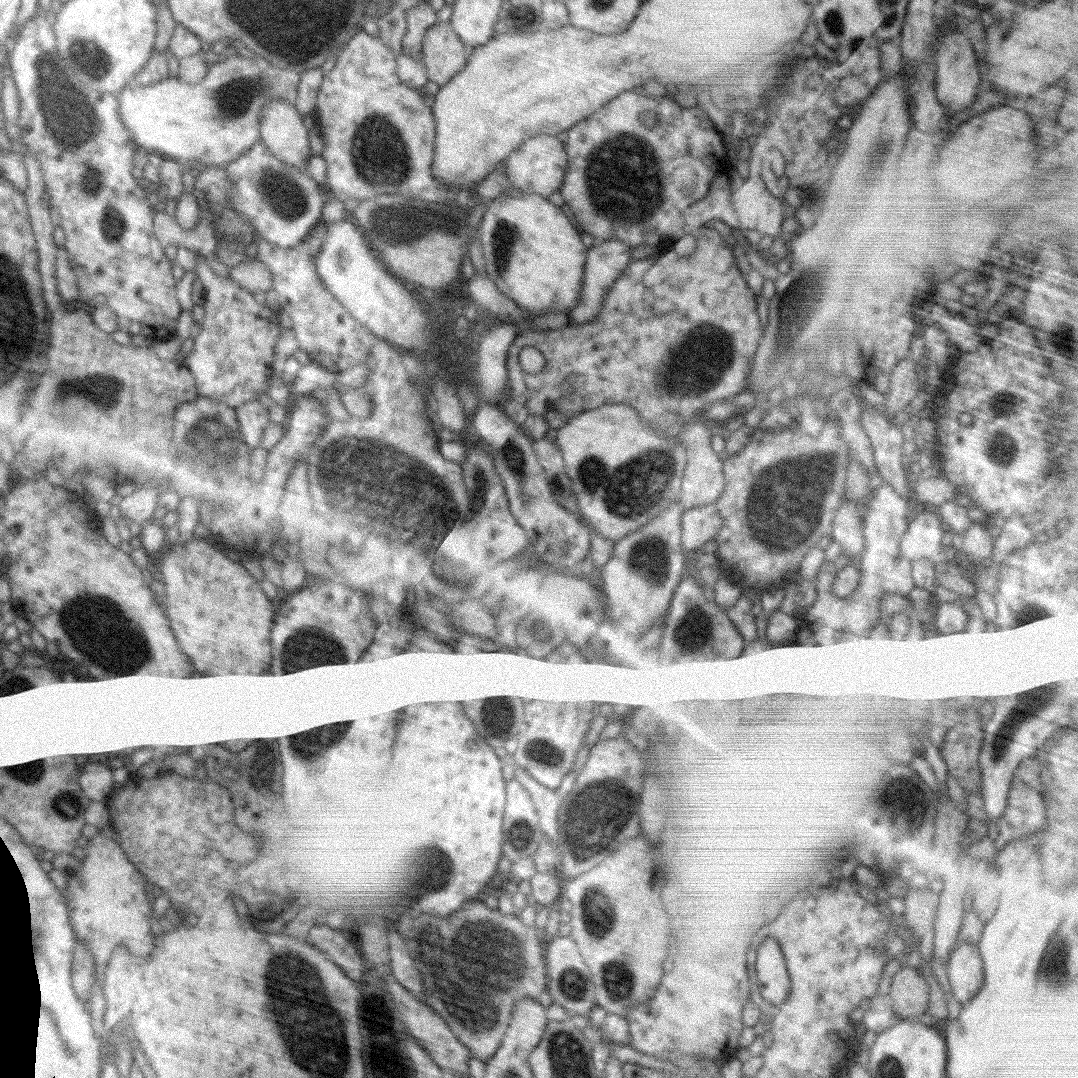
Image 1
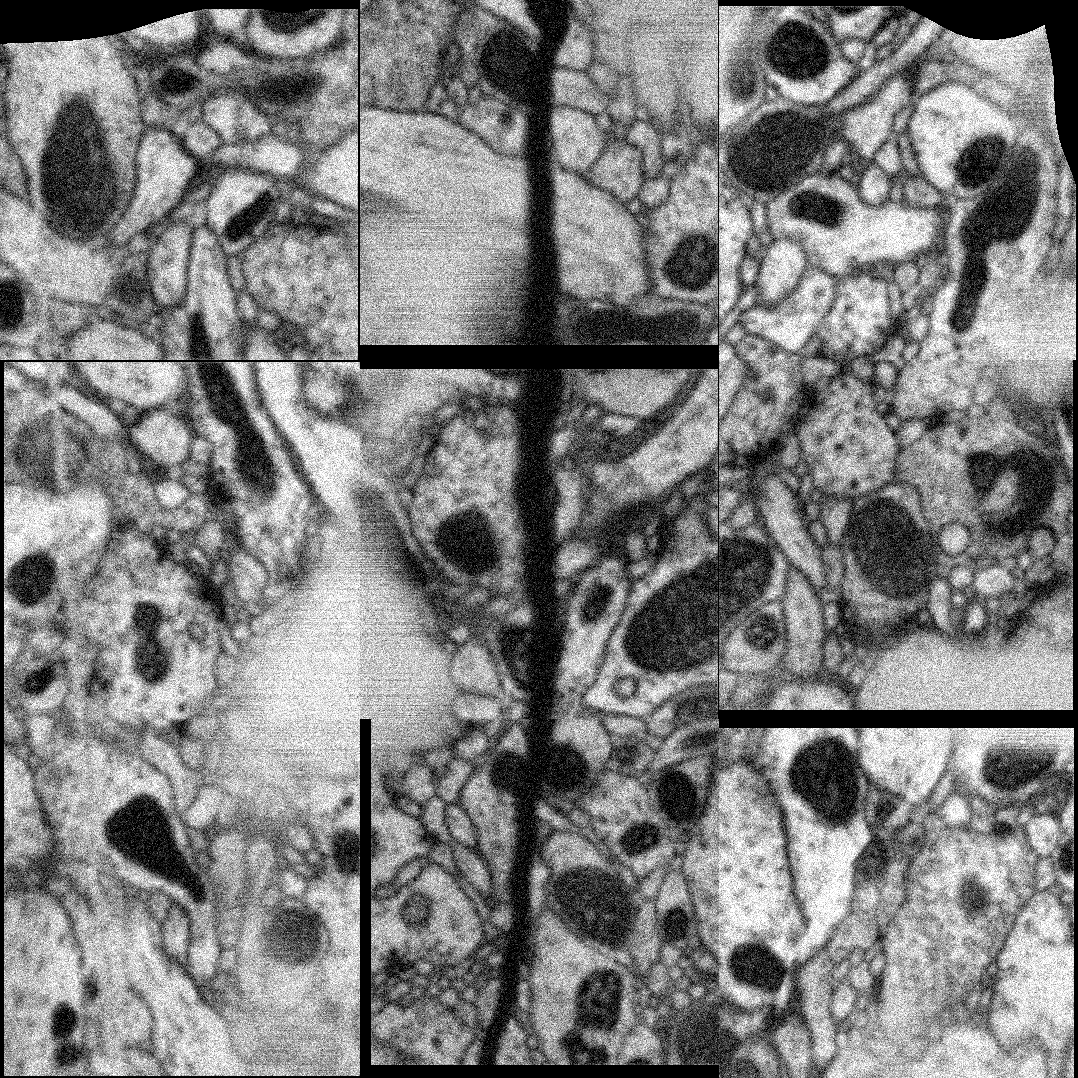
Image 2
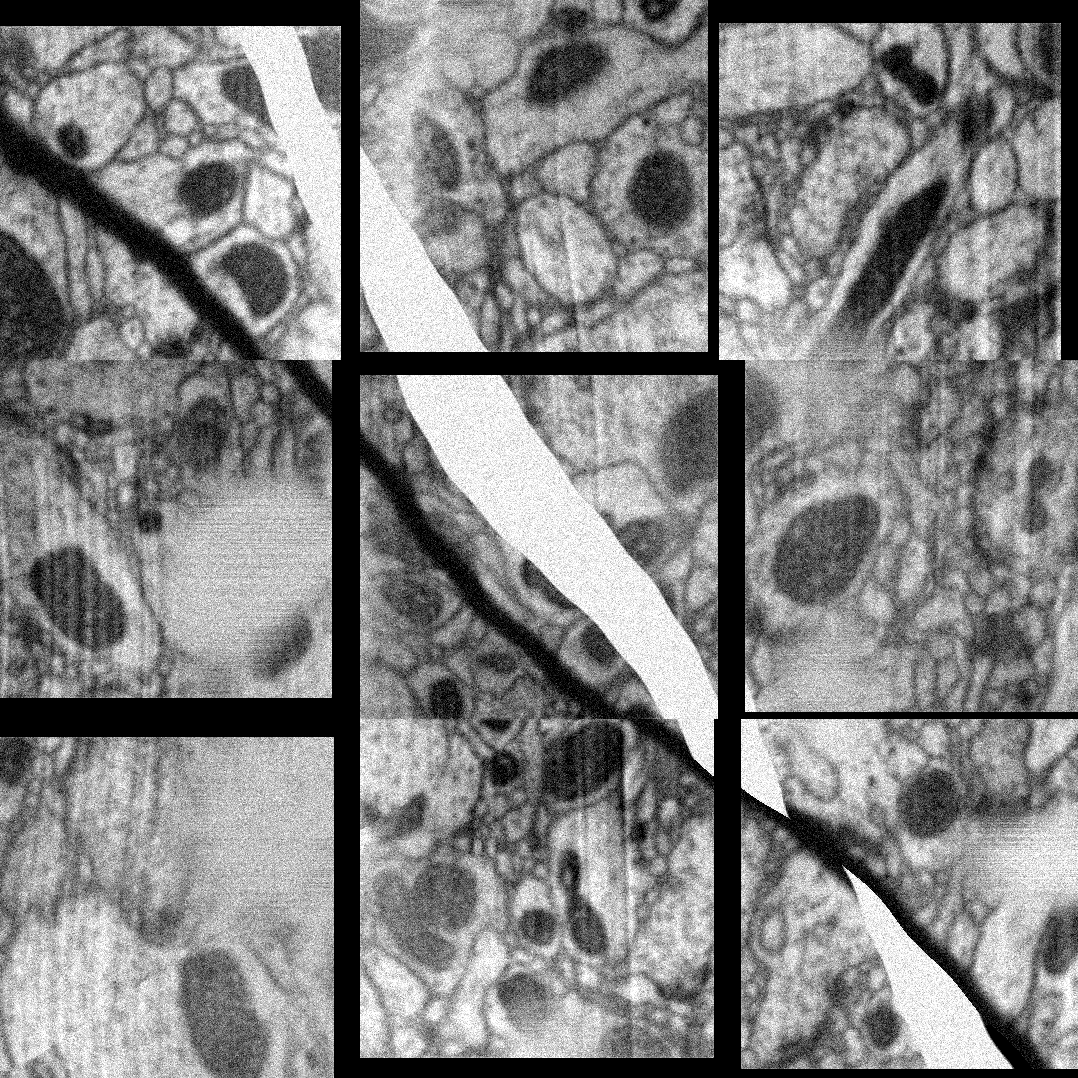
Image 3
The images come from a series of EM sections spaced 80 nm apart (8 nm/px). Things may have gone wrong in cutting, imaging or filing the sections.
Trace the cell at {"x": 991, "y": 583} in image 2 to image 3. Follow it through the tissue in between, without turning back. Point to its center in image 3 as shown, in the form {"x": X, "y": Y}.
{"x": 126, "y": 458}

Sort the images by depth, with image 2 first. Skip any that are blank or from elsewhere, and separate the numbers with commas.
2, 1, 3

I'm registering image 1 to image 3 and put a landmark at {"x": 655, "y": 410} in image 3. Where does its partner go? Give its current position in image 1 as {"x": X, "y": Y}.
{"x": 631, "y": 350}

